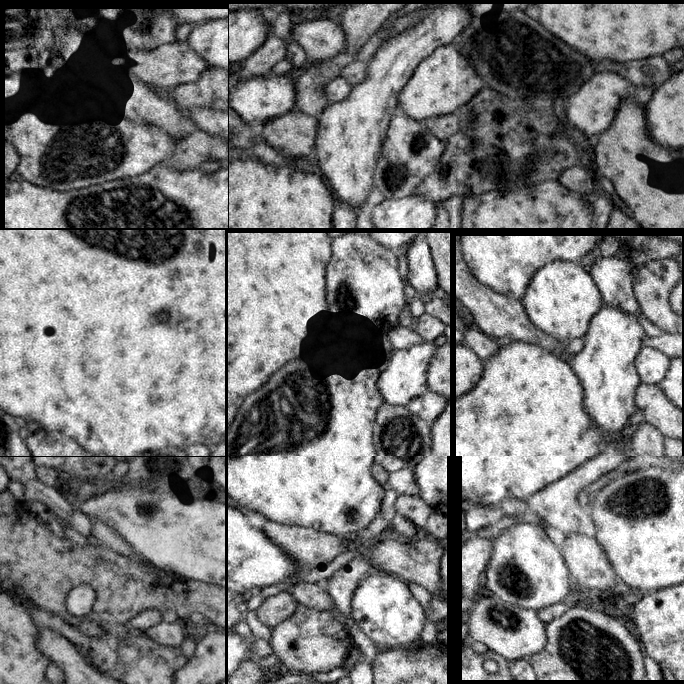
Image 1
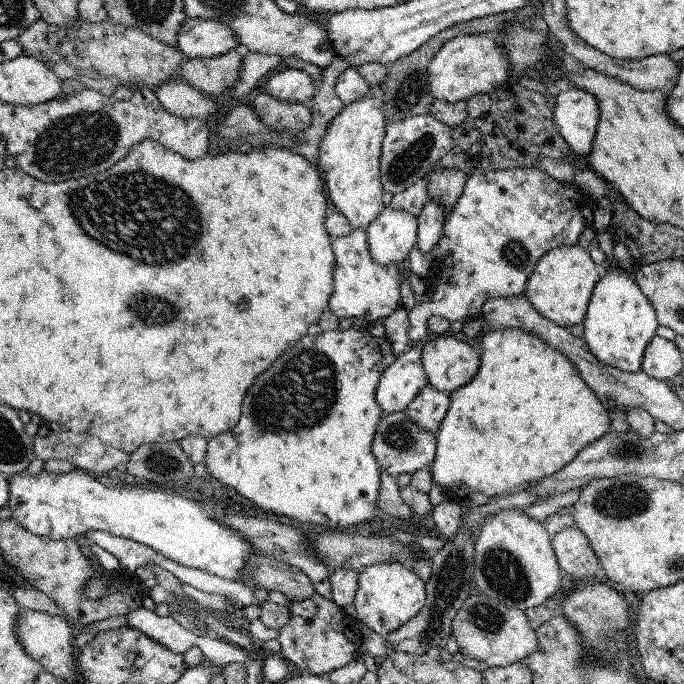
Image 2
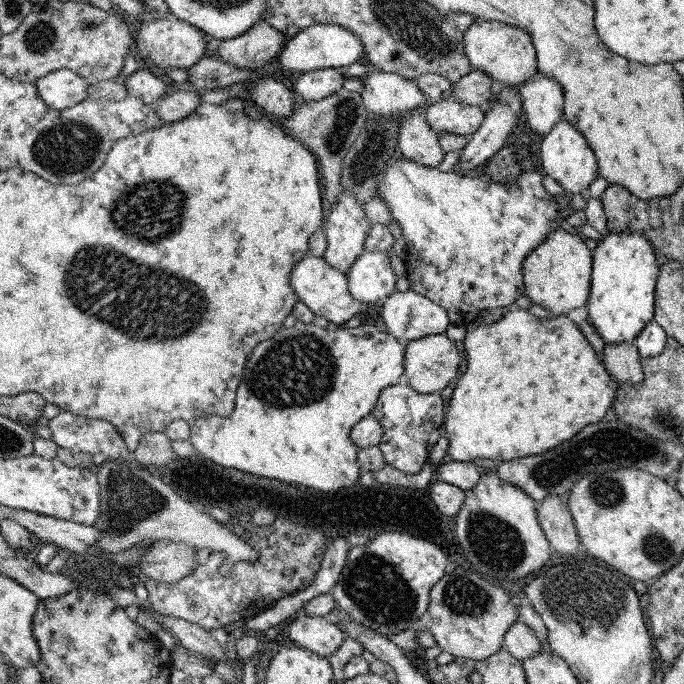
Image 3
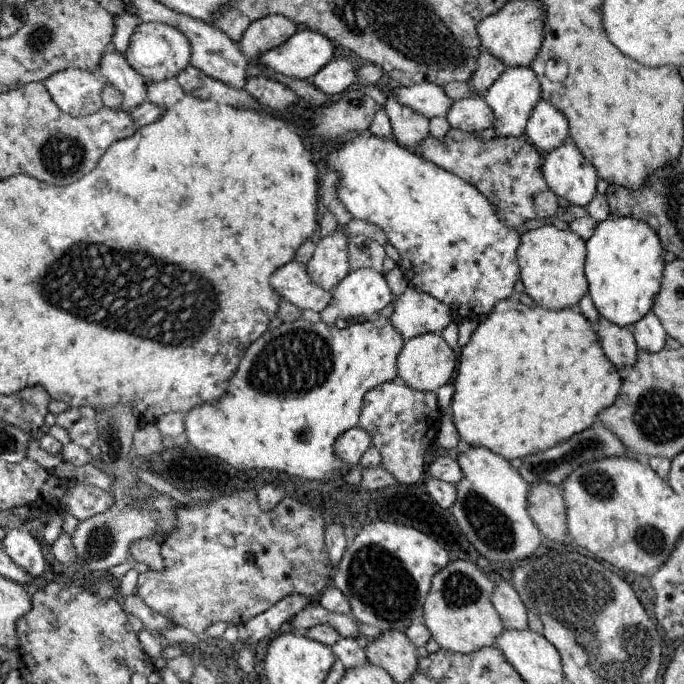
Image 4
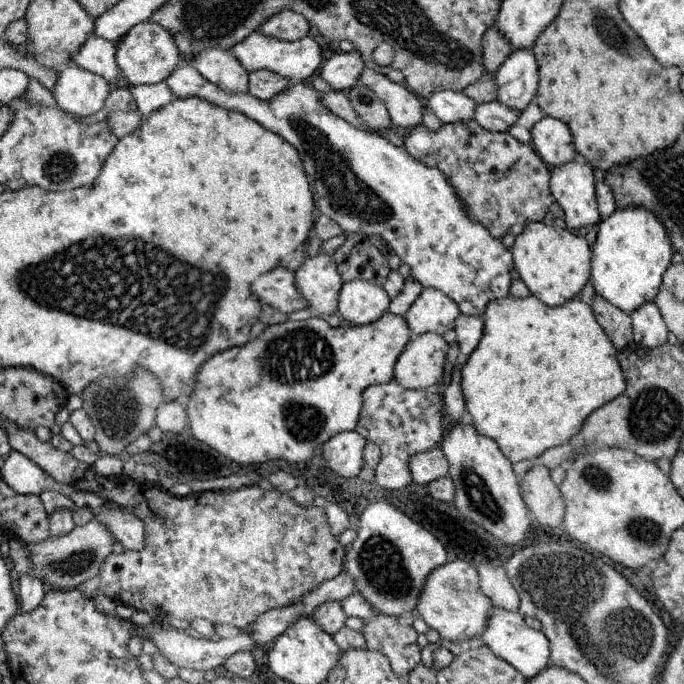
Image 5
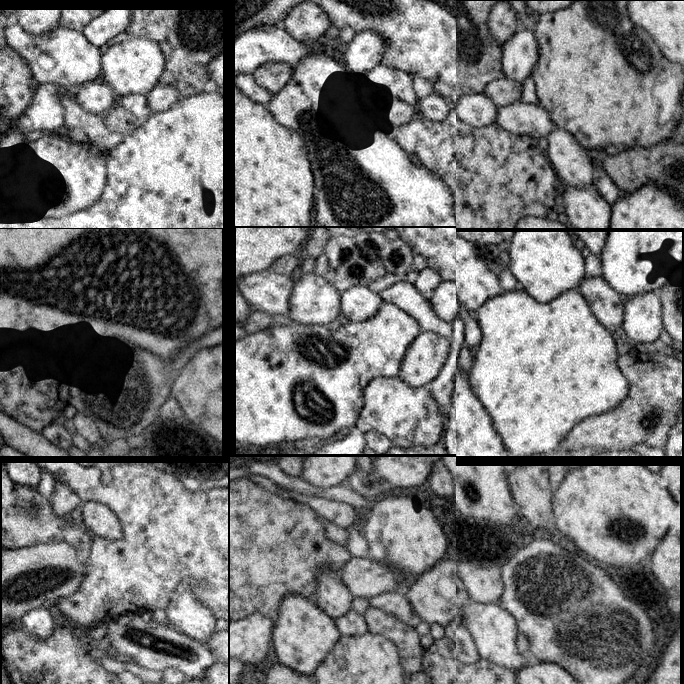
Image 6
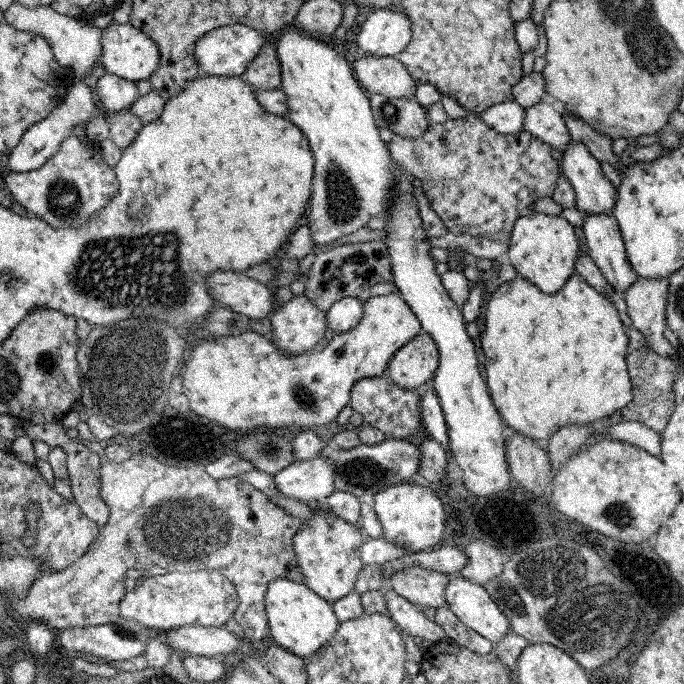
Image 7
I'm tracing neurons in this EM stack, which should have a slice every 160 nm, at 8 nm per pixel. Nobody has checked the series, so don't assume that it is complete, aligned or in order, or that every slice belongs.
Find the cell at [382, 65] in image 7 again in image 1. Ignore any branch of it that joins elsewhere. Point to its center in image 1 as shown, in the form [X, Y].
[498, 316]

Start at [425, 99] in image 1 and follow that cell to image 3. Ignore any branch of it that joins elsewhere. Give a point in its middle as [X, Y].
[507, 55]

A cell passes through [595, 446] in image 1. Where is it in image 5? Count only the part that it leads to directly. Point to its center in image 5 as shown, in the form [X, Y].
[541, 371]

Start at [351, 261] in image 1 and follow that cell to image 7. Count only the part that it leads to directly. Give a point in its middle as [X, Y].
[238, 291]

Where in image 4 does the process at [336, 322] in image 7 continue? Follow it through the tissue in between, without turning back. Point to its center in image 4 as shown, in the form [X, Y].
[363, 293]

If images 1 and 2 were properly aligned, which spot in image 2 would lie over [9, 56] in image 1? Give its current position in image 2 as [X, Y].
[4, 47]

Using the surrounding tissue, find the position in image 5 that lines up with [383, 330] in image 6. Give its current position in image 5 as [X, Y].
[375, 332]

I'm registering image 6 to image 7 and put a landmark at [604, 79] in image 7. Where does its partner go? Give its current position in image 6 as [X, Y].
[603, 79]

